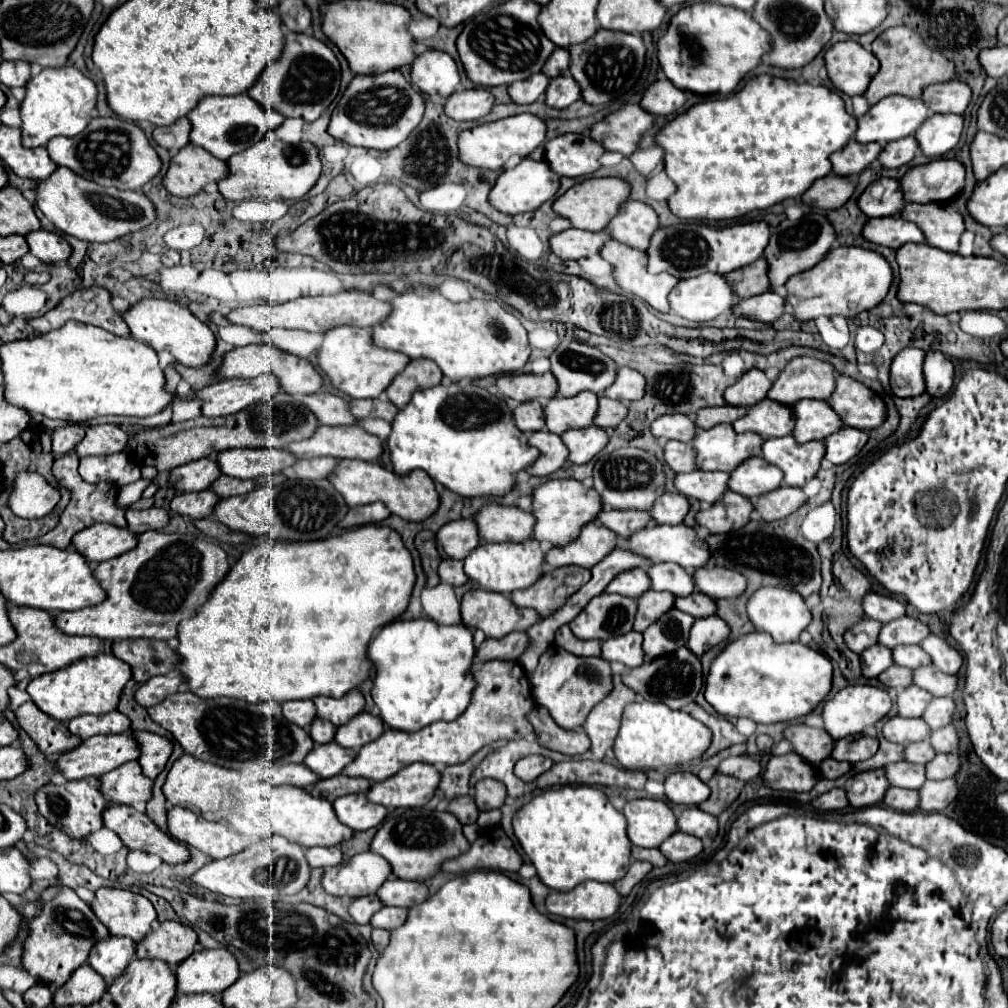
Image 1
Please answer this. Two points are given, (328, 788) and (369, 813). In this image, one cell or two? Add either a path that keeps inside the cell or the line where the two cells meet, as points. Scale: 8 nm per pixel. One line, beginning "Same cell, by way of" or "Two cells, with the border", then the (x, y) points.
Two cells, with the border (333, 804), (334, 800), (337, 800), (339, 797), (342, 797), (343, 795), (350, 795), (355, 793), (367, 794)

